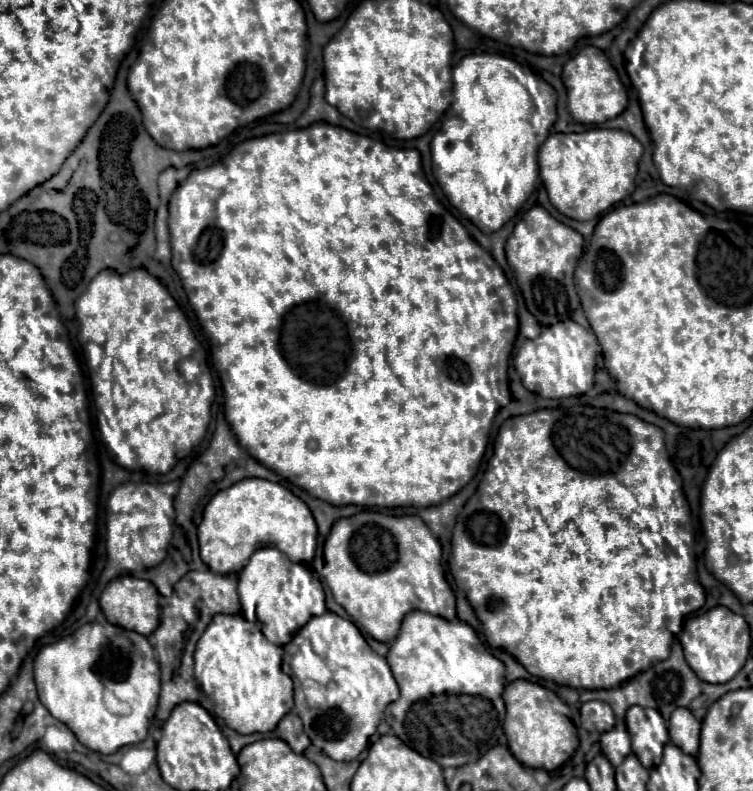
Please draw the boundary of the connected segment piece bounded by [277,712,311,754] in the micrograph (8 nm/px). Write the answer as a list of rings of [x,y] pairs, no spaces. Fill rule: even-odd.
[[[289,712],[287,716],[281,718],[277,732],[279,732],[279,738],[285,740],[293,748],[293,752],[297,752],[297,754],[305,752],[305,748],[311,744],[309,738],[303,732],[303,724],[301,724],[299,716],[293,714],[293,712]]]

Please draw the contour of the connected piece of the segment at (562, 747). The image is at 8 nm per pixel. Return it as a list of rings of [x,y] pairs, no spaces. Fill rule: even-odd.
[[[515,680],[507,684],[503,698],[506,706],[503,730],[509,750],[521,764],[529,768],[556,770],[571,760],[579,746],[575,724],[580,721],[578,709],[570,707],[554,691],[529,680]]]

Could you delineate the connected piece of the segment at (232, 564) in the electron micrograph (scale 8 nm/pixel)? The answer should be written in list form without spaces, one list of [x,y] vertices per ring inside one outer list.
[[[245,478],[217,492],[213,500],[205,506],[203,522],[199,524],[199,546],[201,546],[203,562],[217,574],[239,572],[249,562],[249,556],[255,550],[265,548],[265,546],[273,546],[281,550],[293,562],[311,562],[317,546],[317,525],[307,504],[299,500],[295,494],[291,494],[291,490],[263,478]]]

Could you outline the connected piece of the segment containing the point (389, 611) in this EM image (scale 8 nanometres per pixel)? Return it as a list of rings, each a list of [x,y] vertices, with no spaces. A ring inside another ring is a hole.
[[[359,512],[355,516],[341,518],[333,524],[331,534],[325,540],[323,553],[325,565],[320,573],[321,581],[333,592],[337,604],[345,608],[351,620],[379,642],[393,642],[397,638],[403,616],[411,610],[423,610],[446,620],[456,617],[455,596],[449,588],[441,565],[441,544],[419,516],[397,518],[379,512]]]

